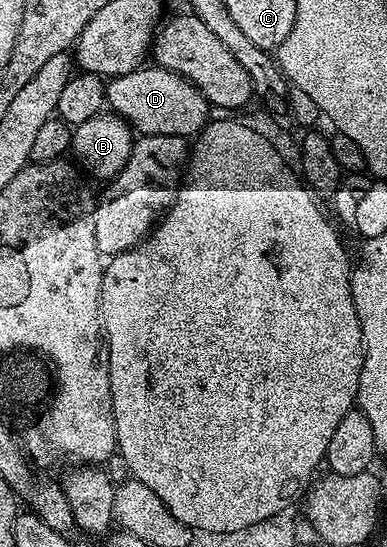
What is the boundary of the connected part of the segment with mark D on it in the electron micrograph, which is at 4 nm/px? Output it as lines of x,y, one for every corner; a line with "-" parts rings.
145,64
140,70
108,79
105,101
108,109
116,117
124,118
138,135
162,134
188,139
200,134
211,118
211,107
199,88
192,86
183,76
156,64

